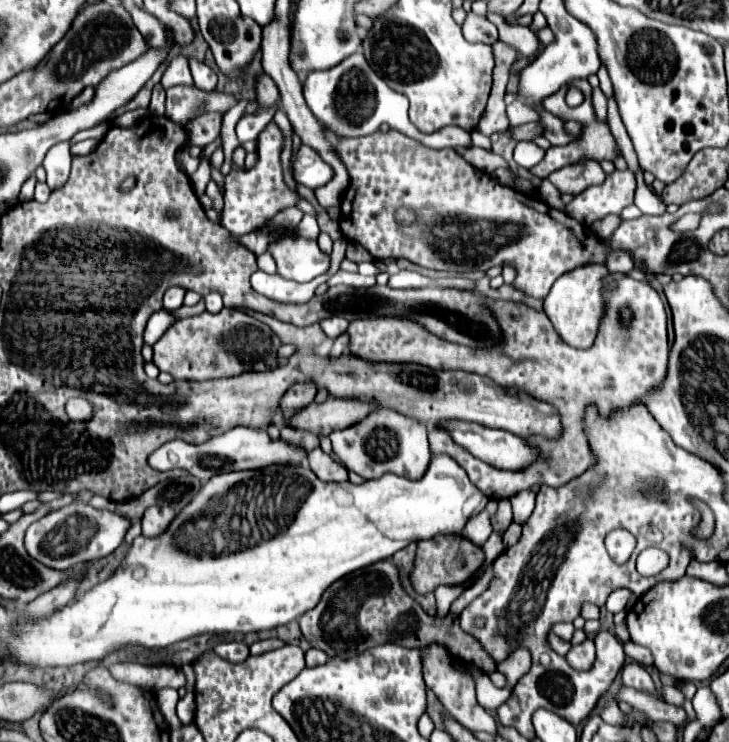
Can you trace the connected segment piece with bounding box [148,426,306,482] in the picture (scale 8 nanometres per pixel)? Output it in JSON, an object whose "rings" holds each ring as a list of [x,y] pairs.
{"rings":[[[236,426],[228,432],[224,432],[222,436],[214,436],[210,440],[206,440],[204,444],[188,444],[182,440],[172,440],[166,442],[164,446],[160,446],[158,450],[154,450],[148,458],[148,464],[154,470],[160,472],[168,472],[168,470],[186,470],[188,474],[192,474],[194,478],[198,478],[200,482],[208,482],[208,478],[220,474],[220,472],[230,472],[230,470],[256,470],[256,468],[264,468],[268,464],[278,464],[278,462],[290,462],[290,464],[298,464],[302,462],[306,456],[304,450],[300,448],[292,448],[282,440],[270,440],[266,432],[262,430],[254,430],[254,428],[246,428],[246,426]]]}

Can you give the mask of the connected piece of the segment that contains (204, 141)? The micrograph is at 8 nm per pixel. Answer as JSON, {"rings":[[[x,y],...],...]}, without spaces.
{"rings":[[[210,112],[206,116],[200,116],[192,122],[186,124],[186,132],[188,132],[188,142],[192,146],[208,146],[210,142],[214,142],[220,134],[220,122],[222,122],[222,114]]]}

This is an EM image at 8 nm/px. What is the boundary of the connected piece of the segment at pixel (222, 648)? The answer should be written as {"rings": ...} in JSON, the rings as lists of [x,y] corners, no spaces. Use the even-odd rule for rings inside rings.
{"rings":[[[224,642],[214,646],[214,652],[228,662],[244,662],[248,658],[248,646],[242,642]]]}

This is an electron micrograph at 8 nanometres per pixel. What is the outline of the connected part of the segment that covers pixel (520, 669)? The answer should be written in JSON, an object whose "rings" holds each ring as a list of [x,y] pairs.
{"rings":[[[520,646],[518,650],[514,650],[510,654],[508,660],[504,660],[500,666],[498,666],[498,672],[502,672],[506,676],[506,686],[508,690],[512,690],[518,682],[518,678],[521,678],[531,666],[531,654],[530,651],[523,646]]]}

